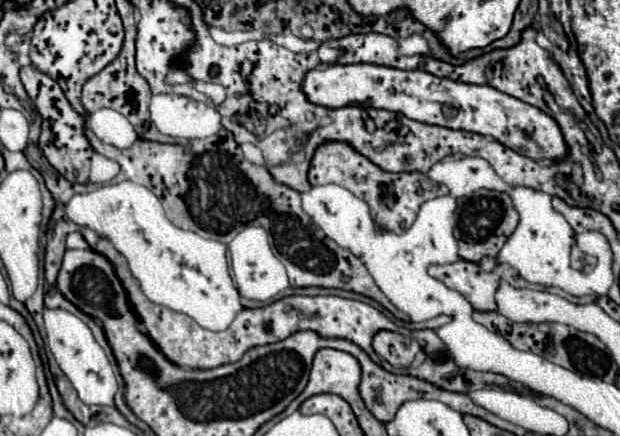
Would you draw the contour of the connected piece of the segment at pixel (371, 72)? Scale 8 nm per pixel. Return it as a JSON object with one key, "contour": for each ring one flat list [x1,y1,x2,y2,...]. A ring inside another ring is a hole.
{"contour":[[334,64,324,70,310,70,304,80,304,92,310,102,326,108,356,104,360,108,384,108,418,122,492,136,500,144,534,160,560,160,568,152,558,124,548,114,514,96,498,92,488,84,464,84,450,78,438,78,424,70,398,70,378,64]]}

